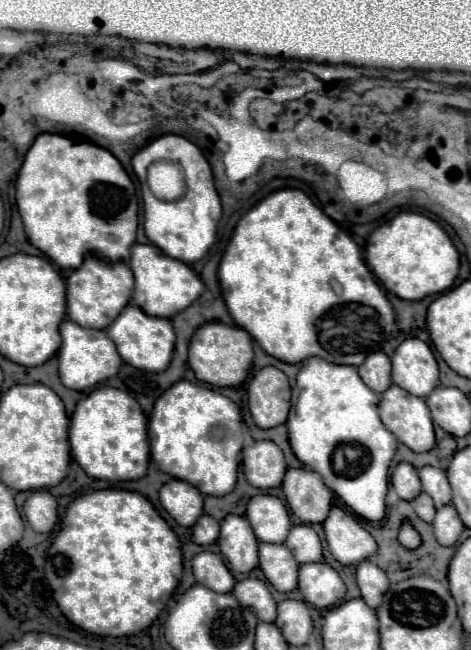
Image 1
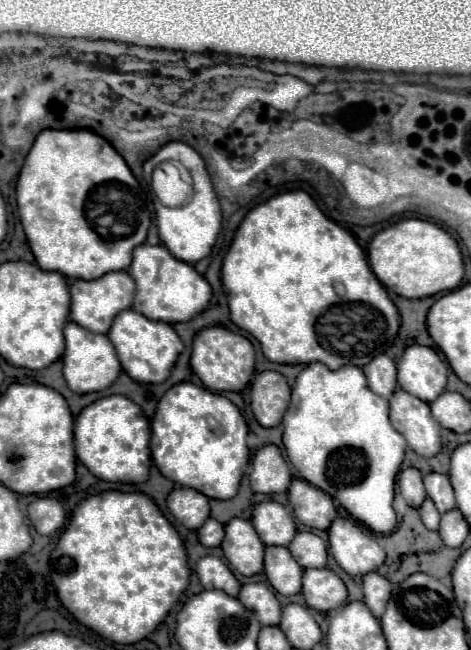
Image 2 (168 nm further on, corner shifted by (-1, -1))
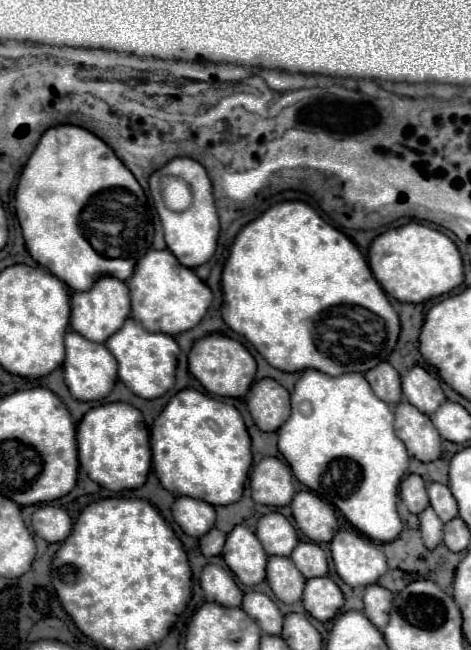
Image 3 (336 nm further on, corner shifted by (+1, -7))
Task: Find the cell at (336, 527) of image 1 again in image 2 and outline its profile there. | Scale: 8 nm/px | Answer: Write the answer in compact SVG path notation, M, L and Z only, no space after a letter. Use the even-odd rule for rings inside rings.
M337 518L329 528L329 546L337 564L351 576L365 576L385 562L385 550L353 520Z

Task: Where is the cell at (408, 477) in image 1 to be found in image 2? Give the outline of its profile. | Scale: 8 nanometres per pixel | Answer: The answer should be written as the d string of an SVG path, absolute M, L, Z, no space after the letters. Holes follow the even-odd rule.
M405 468L399 474L399 490L405 502L413 508L419 508L425 500L425 488L423 488L423 478L417 468Z

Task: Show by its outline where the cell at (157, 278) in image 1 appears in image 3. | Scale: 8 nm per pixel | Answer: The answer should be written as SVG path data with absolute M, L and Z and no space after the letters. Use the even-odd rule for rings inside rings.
M151 248L135 266L133 276L127 280L131 292L131 316L135 322L141 322L145 330L163 332L177 336L191 330L205 316L213 294L205 282L201 282L195 272L187 266L181 266L169 250Z

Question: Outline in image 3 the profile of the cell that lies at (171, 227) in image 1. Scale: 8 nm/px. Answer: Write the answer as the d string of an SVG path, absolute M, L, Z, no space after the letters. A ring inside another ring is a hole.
M185 156L183 158L173 158L163 168L159 168L159 170L155 170L151 174L149 186L151 186L151 196L153 196L153 202L155 202L157 214L159 214L161 224L163 224L167 248L175 254L175 258L183 266L197 268L197 266L205 264L213 256L213 252L217 248L217 238L219 238L219 218L217 218L213 194L211 194L211 182L209 182L209 176L207 176L205 168L197 160L193 160L193 158L185 158ZM165 174L179 176L179 178L183 178L191 186L193 204L187 210L183 210L183 212L169 212L165 208L163 198L161 198L161 192L159 192L159 178L165 176Z

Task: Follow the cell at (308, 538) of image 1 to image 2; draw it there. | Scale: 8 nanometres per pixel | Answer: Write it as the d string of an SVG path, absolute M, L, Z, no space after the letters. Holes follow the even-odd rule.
M297 532L289 548L295 560L303 568L325 568L327 566L327 546L313 532Z

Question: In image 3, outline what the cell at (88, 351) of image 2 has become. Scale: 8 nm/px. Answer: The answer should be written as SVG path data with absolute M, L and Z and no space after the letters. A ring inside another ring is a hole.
M71 330L65 336L65 348L67 348L67 358L63 362L63 372L65 372L65 384L71 396L85 402L103 400L105 396L109 396L117 380L117 360L113 358L113 354L109 354L105 344L89 342L87 338L81 338L81 334Z

